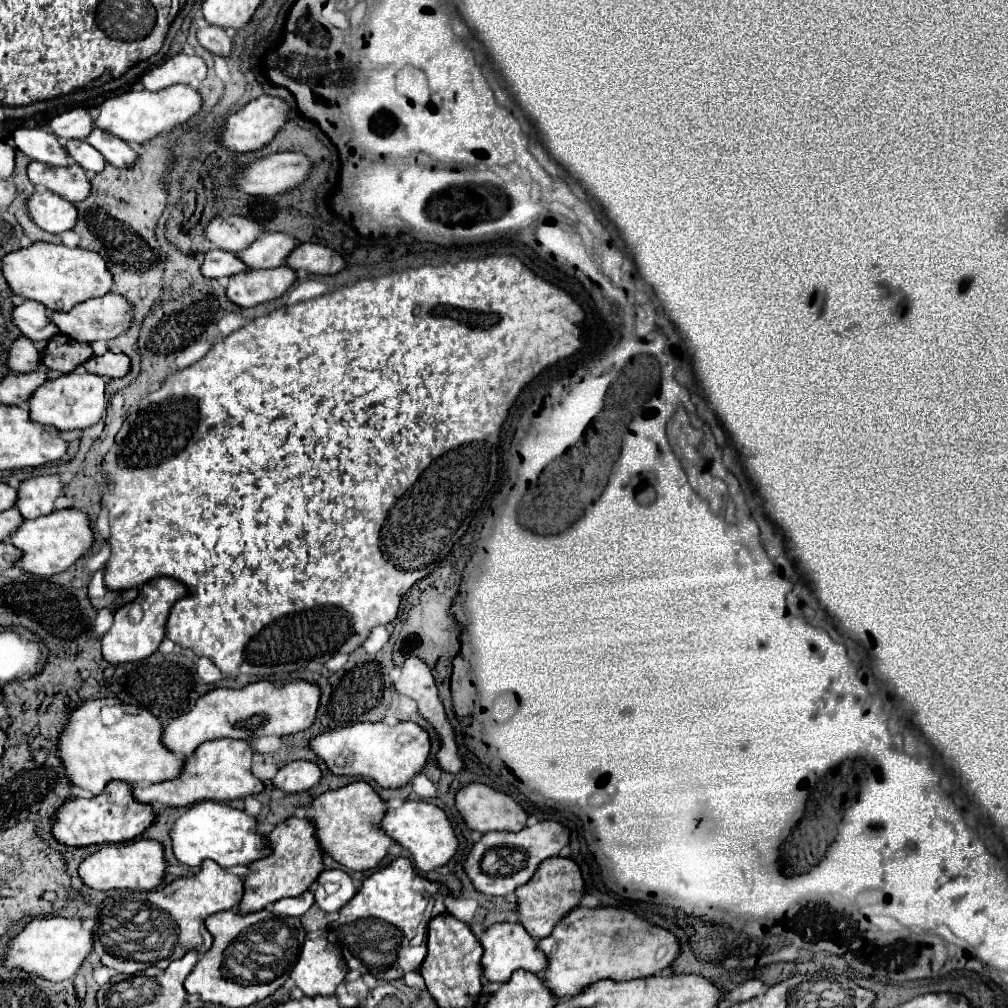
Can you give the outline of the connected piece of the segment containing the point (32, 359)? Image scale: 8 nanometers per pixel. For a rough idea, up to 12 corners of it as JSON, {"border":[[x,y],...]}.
{"border":[[21,336],[7,364],[13,372],[35,372],[43,362],[39,344]]}

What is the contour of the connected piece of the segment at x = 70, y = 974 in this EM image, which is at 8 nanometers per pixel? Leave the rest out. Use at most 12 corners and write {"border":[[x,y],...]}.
{"border":[[41,918],[7,946],[7,968],[75,978],[93,952],[79,918]]}

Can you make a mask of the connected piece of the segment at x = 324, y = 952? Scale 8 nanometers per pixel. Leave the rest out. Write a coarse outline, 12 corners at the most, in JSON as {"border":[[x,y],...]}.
{"border":[[305,940],[291,978],[305,996],[331,996],[349,968],[339,944]]}

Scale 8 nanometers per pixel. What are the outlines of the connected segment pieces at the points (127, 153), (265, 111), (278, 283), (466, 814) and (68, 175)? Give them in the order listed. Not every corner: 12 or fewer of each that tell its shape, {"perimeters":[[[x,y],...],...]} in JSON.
{"perimeters":[[[99,132],[87,136],[115,168],[131,168],[139,154],[117,136]],[[261,96],[229,116],[221,142],[233,152],[267,146],[289,104]],[[287,266],[229,278],[227,296],[241,308],[279,298],[297,280]],[[473,782],[457,808],[471,830],[527,826],[527,812],[505,792]],[[31,162],[27,176],[69,202],[91,194],[79,164],[53,168]]]}

